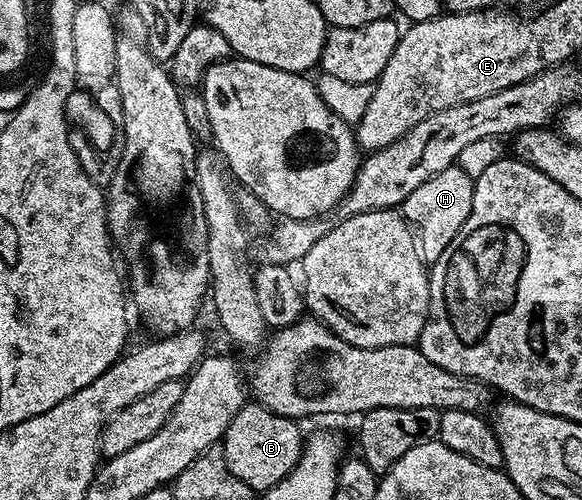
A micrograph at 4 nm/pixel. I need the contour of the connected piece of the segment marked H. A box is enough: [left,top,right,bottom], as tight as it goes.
[399,163,474,267]

